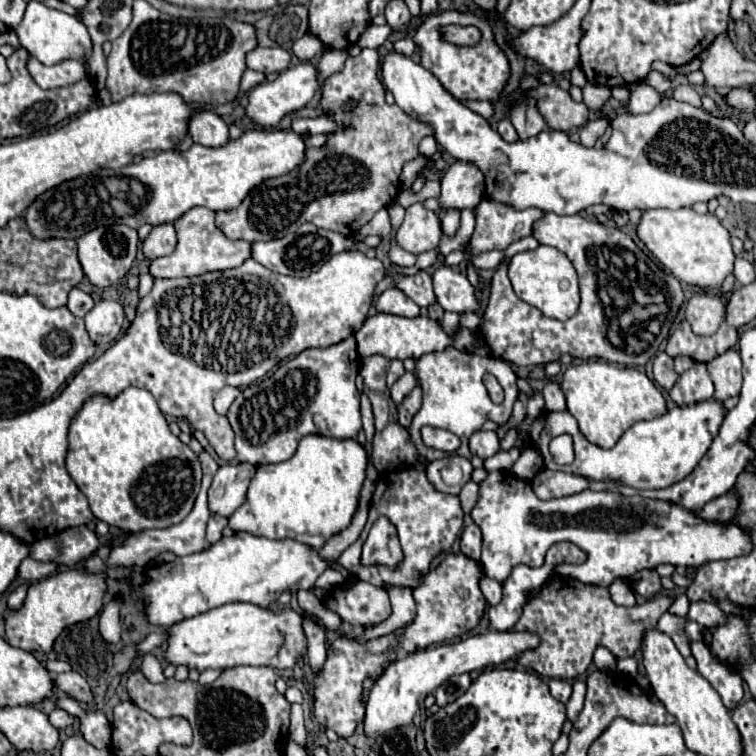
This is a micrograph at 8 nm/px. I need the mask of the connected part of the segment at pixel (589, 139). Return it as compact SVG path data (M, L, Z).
M599 116L597 120L589 120L585 126L579 128L581 144L583 146L593 146L597 142L597 138L607 130L607 126L609 126L609 118L607 116Z

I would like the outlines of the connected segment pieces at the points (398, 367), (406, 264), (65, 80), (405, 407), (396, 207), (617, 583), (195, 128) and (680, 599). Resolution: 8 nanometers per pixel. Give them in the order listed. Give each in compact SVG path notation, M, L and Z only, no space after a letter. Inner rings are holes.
M391 360L389 364L389 372L387 372L387 384L391 386L399 376L403 376L405 370L403 370L403 362L401 360Z
M391 240L389 258L391 258L393 264L397 264L397 266L401 266L401 268L411 268L411 266L415 266L415 262L417 262L417 258L415 258L413 254L405 252L403 248L399 248L399 246L395 244L395 240Z
M29 56L27 70L41 88L61 88L85 78L89 68L87 62L79 62L79 60L63 60L59 64L45 66L35 56Z
M415 386L415 388L405 396L405 400L399 404L399 424L401 424L403 428L409 428L413 416L419 412L419 408L421 408L421 388Z
M393 203L391 207L388 208L388 212L393 229L398 229L404 220L405 209L399 204Z
M623 578L613 580L613 584L609 586L609 592L611 592L611 600L615 604L619 604L619 606L635 606L637 604L631 584L627 580L623 580Z
M197 112L187 120L187 130L193 142L203 146L223 146L229 140L227 124L213 112Z
M685 594L677 596L677 598L675 598L675 602L673 602L673 604L671 604L671 608L669 608L669 612L671 612L671 614L679 614L679 616L687 614L687 610L689 610L689 600L687 600L687 596L685 596Z

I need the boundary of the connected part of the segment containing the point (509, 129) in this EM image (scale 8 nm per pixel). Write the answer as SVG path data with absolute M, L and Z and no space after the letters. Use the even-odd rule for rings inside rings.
M503 118L503 120L497 124L497 132L499 132L499 136L501 136L505 142L517 142L517 140L519 140L519 138L517 138L517 132L515 132L515 128L513 128L513 124L511 124L509 118Z

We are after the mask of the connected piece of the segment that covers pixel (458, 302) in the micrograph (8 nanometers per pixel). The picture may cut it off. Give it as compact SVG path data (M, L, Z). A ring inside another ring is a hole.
M437 266L433 272L433 290L437 302L451 312L477 312L479 302L475 290L461 270L451 266Z

